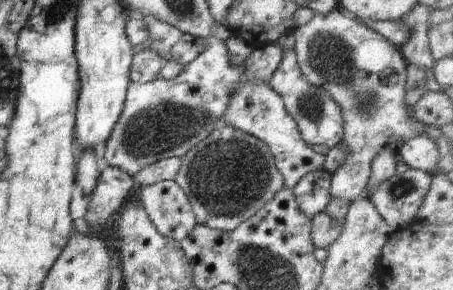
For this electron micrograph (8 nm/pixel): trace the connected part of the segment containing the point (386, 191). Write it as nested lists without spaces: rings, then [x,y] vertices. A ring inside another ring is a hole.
[[[412,168],[402,175],[394,174],[384,183],[368,187],[369,200],[394,231],[403,229],[416,219],[417,211],[428,193],[431,176]]]

